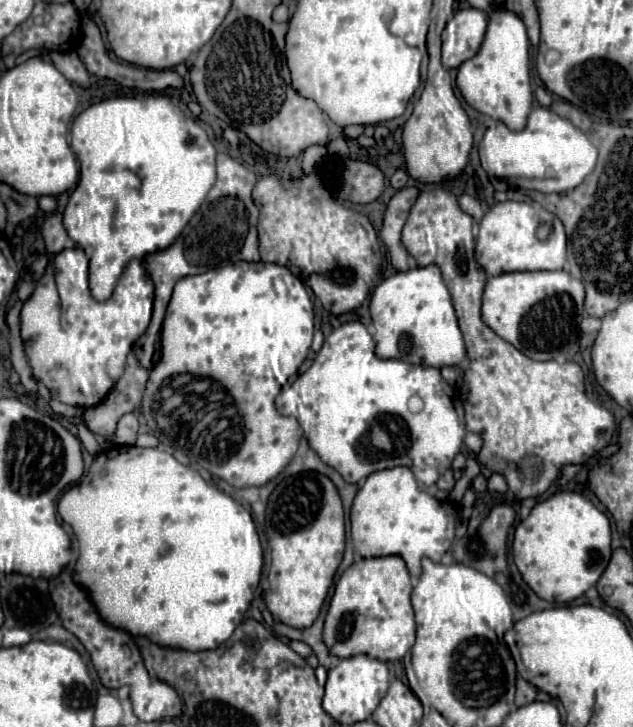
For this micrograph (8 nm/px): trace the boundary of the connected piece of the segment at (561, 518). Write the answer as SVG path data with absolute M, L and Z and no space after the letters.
M556 491L538 503L514 531L512 555L530 589L554 603L568 603L596 585L610 561L610 521L592 501L574 491Z

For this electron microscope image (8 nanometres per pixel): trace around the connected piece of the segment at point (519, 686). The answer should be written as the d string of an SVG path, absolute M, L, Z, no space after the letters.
M519 677L516 681L515 704L518 707L522 707L528 705L528 703L532 703L537 692L538 690L534 689L528 681Z

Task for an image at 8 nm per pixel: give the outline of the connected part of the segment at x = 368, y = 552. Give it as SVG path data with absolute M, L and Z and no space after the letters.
M408 467L382 469L368 475L354 497L350 513L352 545L360 557L400 555L406 561L410 575L418 577L422 557L438 563L452 547L456 515L458 511L450 501L438 501L428 491L420 489Z

